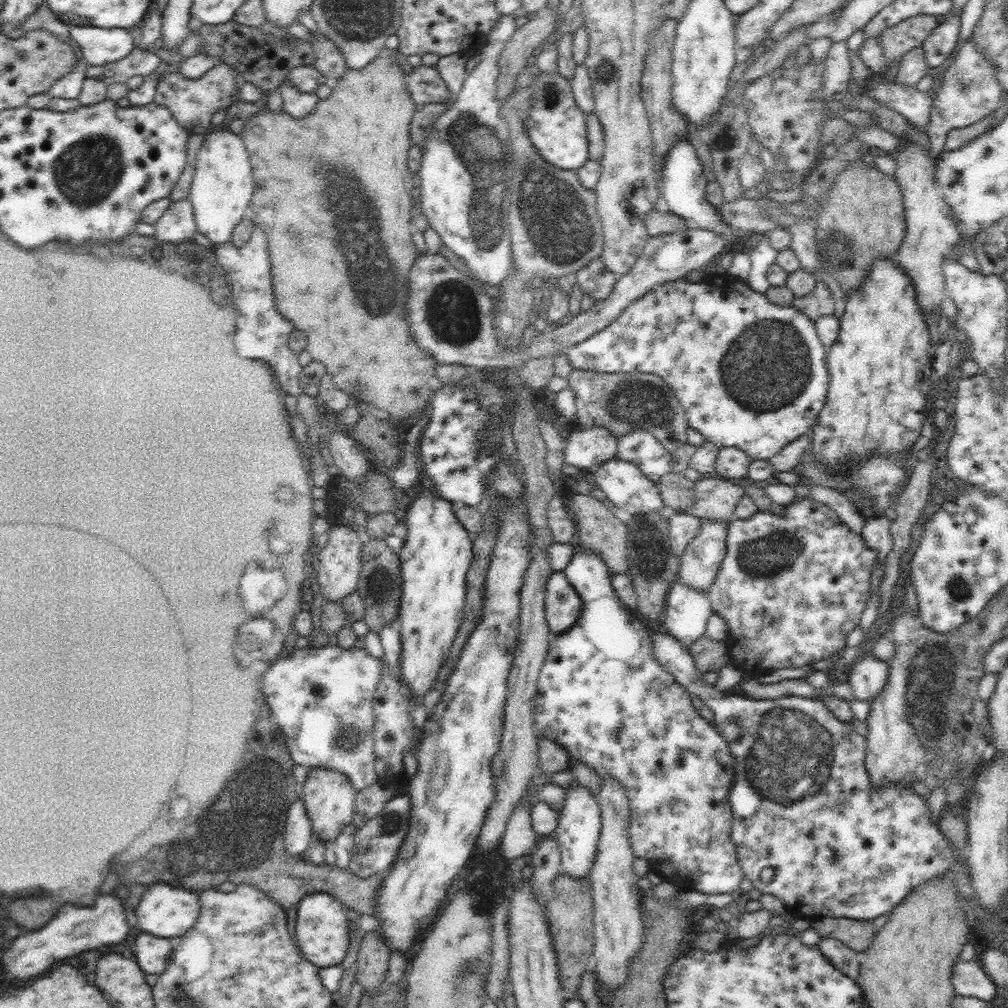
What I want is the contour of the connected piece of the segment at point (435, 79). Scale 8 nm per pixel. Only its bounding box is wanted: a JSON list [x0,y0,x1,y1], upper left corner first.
[404,64,451,107]

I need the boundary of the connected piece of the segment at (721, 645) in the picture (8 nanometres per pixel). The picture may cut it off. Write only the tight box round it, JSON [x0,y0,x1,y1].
[689,635,730,675]

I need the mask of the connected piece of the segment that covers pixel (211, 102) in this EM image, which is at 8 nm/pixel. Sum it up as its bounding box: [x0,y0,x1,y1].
[155,62,244,135]

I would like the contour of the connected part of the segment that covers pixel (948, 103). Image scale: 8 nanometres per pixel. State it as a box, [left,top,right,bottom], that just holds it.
[926,37,1006,155]

